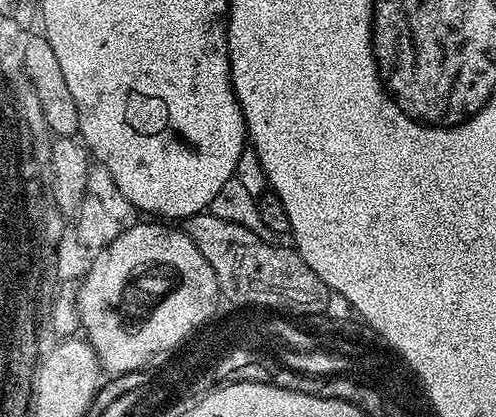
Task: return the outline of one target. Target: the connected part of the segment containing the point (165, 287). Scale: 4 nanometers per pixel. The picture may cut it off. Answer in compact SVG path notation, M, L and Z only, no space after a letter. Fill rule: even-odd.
M138 223L132 225L127 231L123 231L123 235L119 235L119 239L115 239L107 248L100 250L96 254L97 257L93 261L93 266L85 273L85 278L79 281L77 285L77 309L80 317L80 328L83 330L84 340L95 351L101 368L106 374L109 373L133 373L136 369L146 368L149 360L153 358L153 353L157 353L160 349L169 349L169 345L181 341L181 337L185 337L185 333L189 333L189 329L193 329L193 325L197 326L197 321L201 321L201 317L208 319L210 314L210 305L212 305L212 295L218 290L215 272L211 269L211 264L207 263L200 253L199 248L185 234L184 228L177 227L172 229L169 223L153 223L157 225L144 225Z

